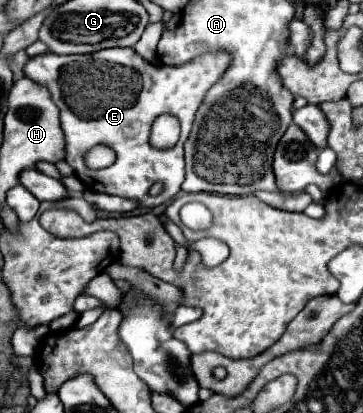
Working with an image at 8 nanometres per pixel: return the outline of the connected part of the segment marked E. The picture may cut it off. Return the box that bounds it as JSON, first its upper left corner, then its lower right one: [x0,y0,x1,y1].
[25,48,231,208]

